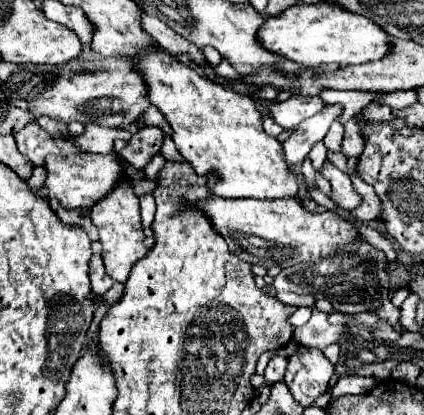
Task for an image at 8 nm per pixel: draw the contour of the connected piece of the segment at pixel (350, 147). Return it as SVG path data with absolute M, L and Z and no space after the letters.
M353 116L345 124L345 138L343 138L343 154L357 158L363 152L363 136L357 130L357 116Z

